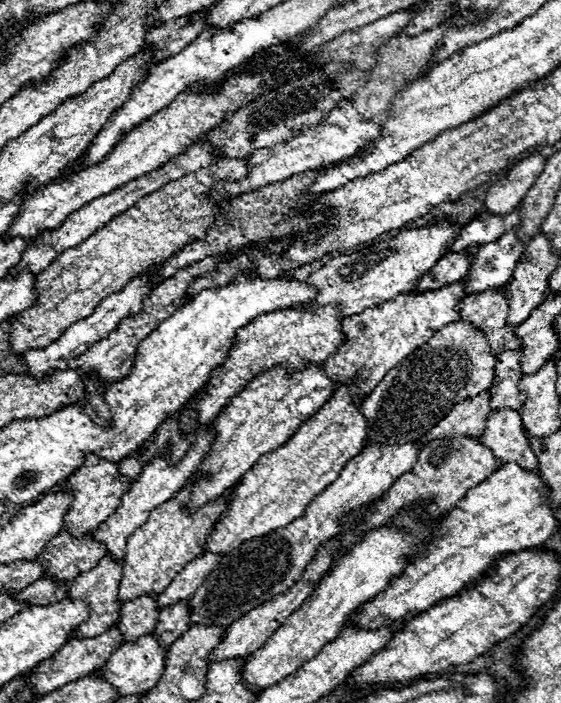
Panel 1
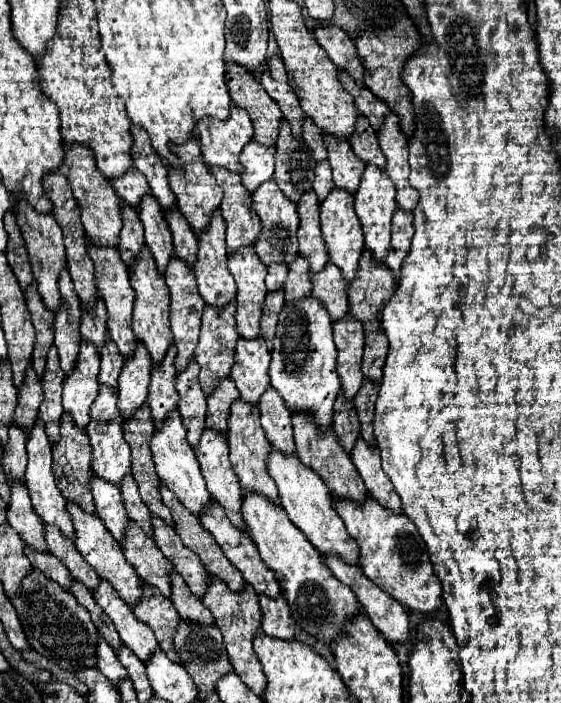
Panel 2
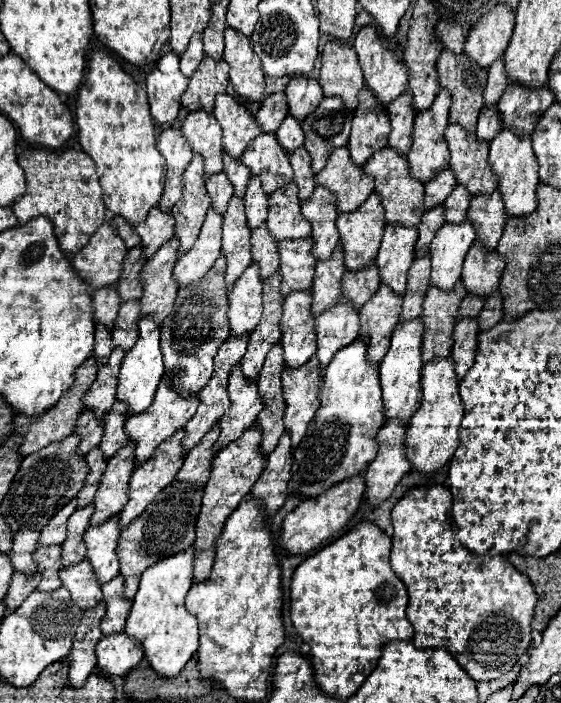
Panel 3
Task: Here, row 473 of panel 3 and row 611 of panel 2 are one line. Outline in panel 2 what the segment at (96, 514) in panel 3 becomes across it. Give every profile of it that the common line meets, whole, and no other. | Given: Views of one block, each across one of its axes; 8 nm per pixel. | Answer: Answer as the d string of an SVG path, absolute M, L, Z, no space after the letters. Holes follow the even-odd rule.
M102 580L98 584L98 588L94 590L94 600L114 622L122 642L142 662L148 662L150 654L154 654L154 650L158 648L158 640L154 638L154 632L134 616L132 608L118 596L118 592L110 586L110 582Z

